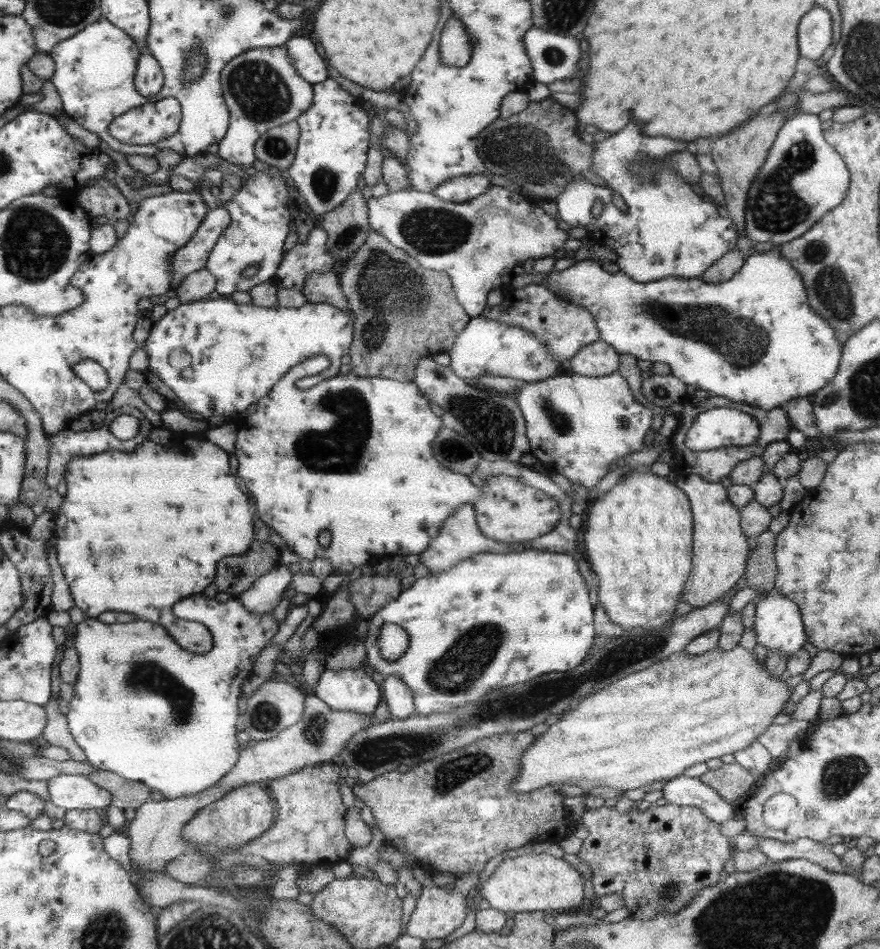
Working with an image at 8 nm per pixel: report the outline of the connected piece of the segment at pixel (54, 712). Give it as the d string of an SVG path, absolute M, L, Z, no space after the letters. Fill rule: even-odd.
M57 689L52 690L52 698L45 704L47 722L40 740L48 745L60 746L70 754L70 760L86 762L82 748L76 744L66 722L66 715L59 711L59 697Z

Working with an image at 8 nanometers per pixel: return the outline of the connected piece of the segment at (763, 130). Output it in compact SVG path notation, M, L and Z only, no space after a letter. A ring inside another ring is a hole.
M774 111L767 118L756 116L748 122L748 126L734 130L732 134L726 134L724 138L719 138L712 145L710 156L718 168L717 177L719 178L722 190L725 194L725 203L729 217L735 224L738 235L746 235L745 232L745 208L748 200L748 191L753 180L759 174L760 167L764 164L768 151L776 140L780 127L785 123L789 112Z

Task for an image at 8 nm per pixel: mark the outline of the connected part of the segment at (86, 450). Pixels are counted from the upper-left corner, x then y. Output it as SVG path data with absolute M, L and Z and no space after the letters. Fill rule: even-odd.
M124 405L110 411L104 421L103 426L98 429L93 430L82 430L73 431L70 428L62 429L54 435L48 435L49 440L49 463L47 464L47 477L45 481L50 488L50 492L56 490L56 486L60 480L63 478L65 471L65 466L68 464L68 460L76 455L88 456L89 454L98 454L102 451L114 450L124 450L130 452L138 448L139 444L149 439L150 431L153 429L152 423L148 421L146 415L138 410L136 407L130 405ZM120 415L132 415L135 416L140 421L140 428L138 434L132 437L132 440L120 441L110 432L110 423Z

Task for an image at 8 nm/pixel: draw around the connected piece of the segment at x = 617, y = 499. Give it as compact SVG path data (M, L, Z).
M649 468L631 469L610 491L591 500L588 506L588 528L584 535L586 560L600 580L600 606L612 622L625 630L660 630L669 626L676 617L676 604L692 570L693 515L684 491L667 477L658 477Z

